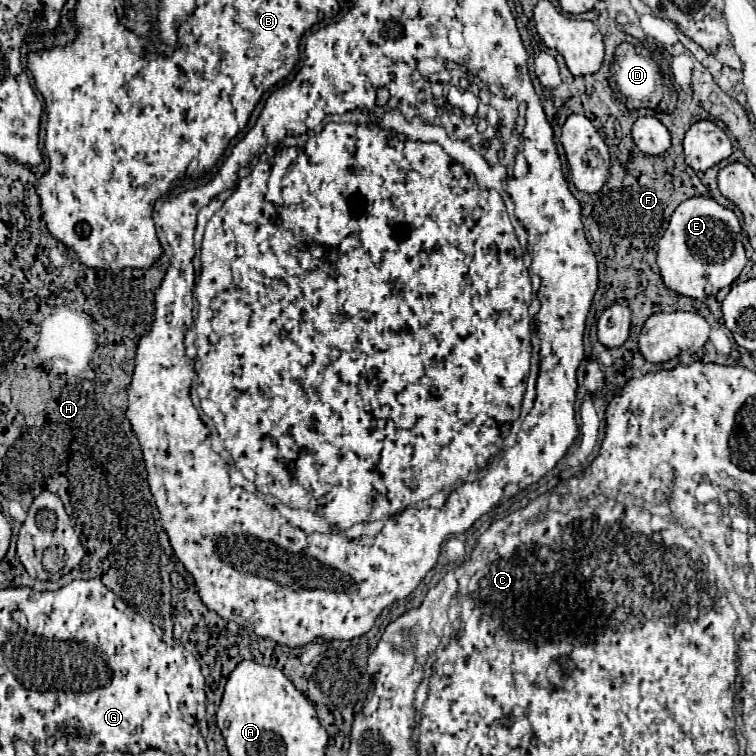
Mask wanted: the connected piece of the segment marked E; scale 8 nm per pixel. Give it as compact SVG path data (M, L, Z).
M688 198L672 214L664 236L658 242L658 266L664 284L688 298L702 300L730 286L746 266L742 228L736 214L714 198Z

